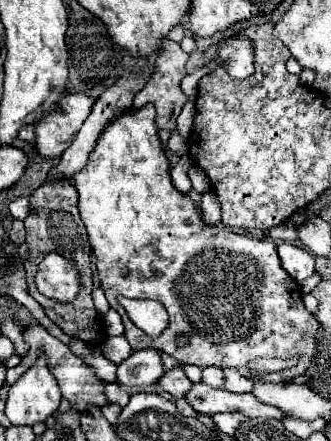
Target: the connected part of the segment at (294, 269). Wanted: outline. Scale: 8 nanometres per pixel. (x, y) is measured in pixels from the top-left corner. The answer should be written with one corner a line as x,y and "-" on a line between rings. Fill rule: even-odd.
281,243
277,247
277,255
281,259
281,267
297,283
301,283
303,279
307,279
307,277
311,277
315,273
315,257
309,251
301,249
301,247

